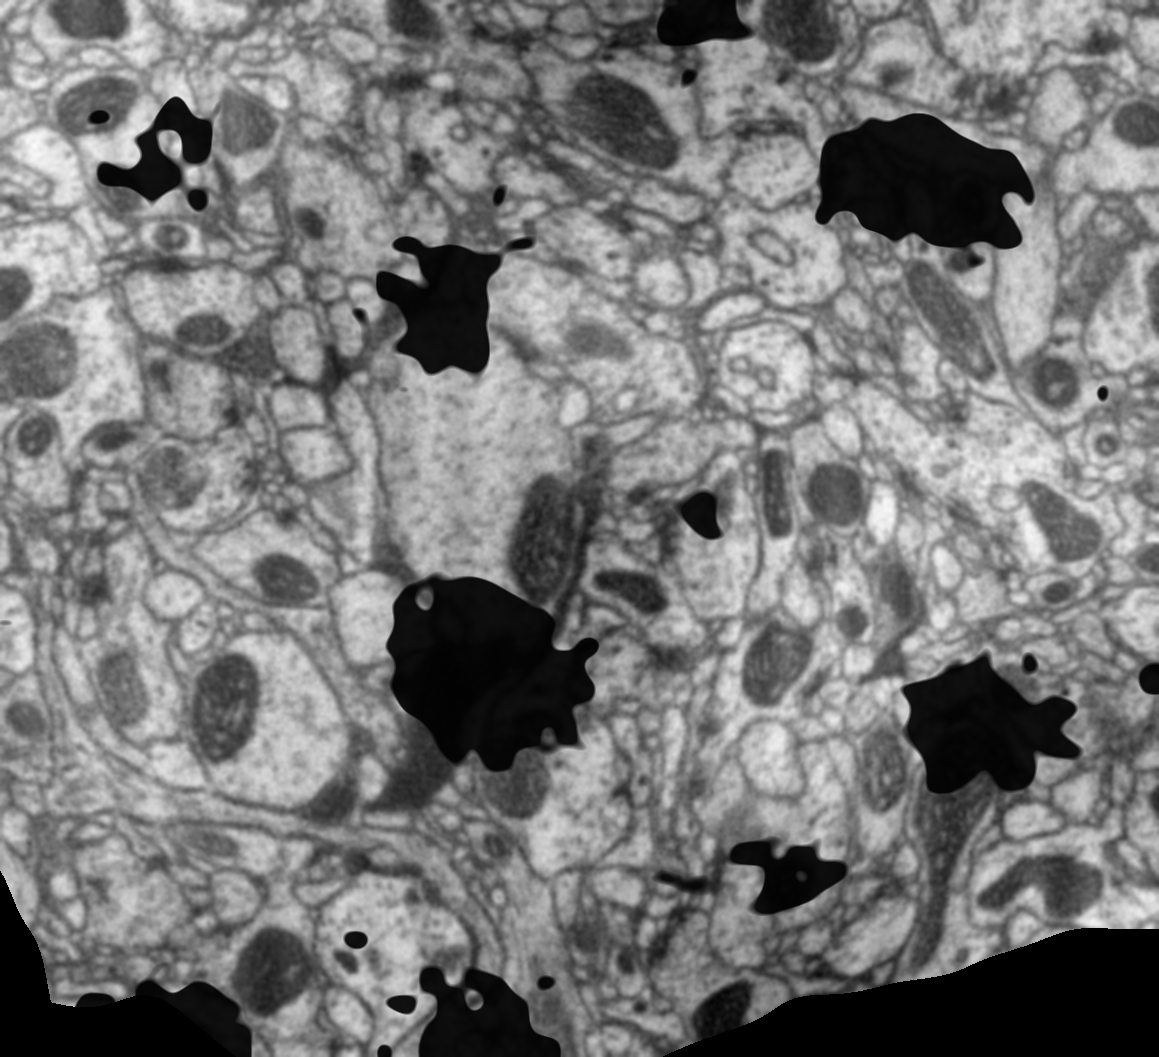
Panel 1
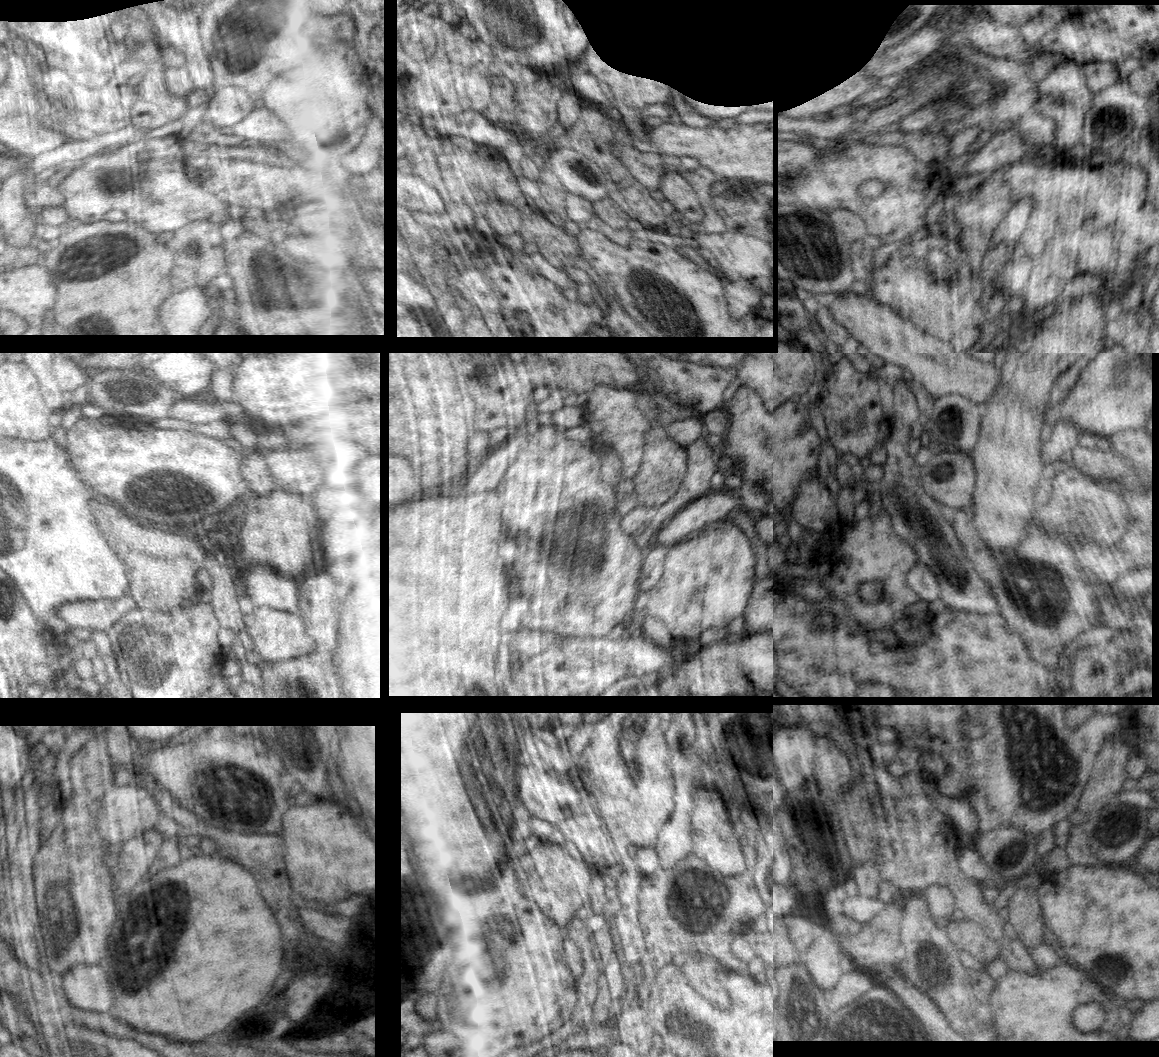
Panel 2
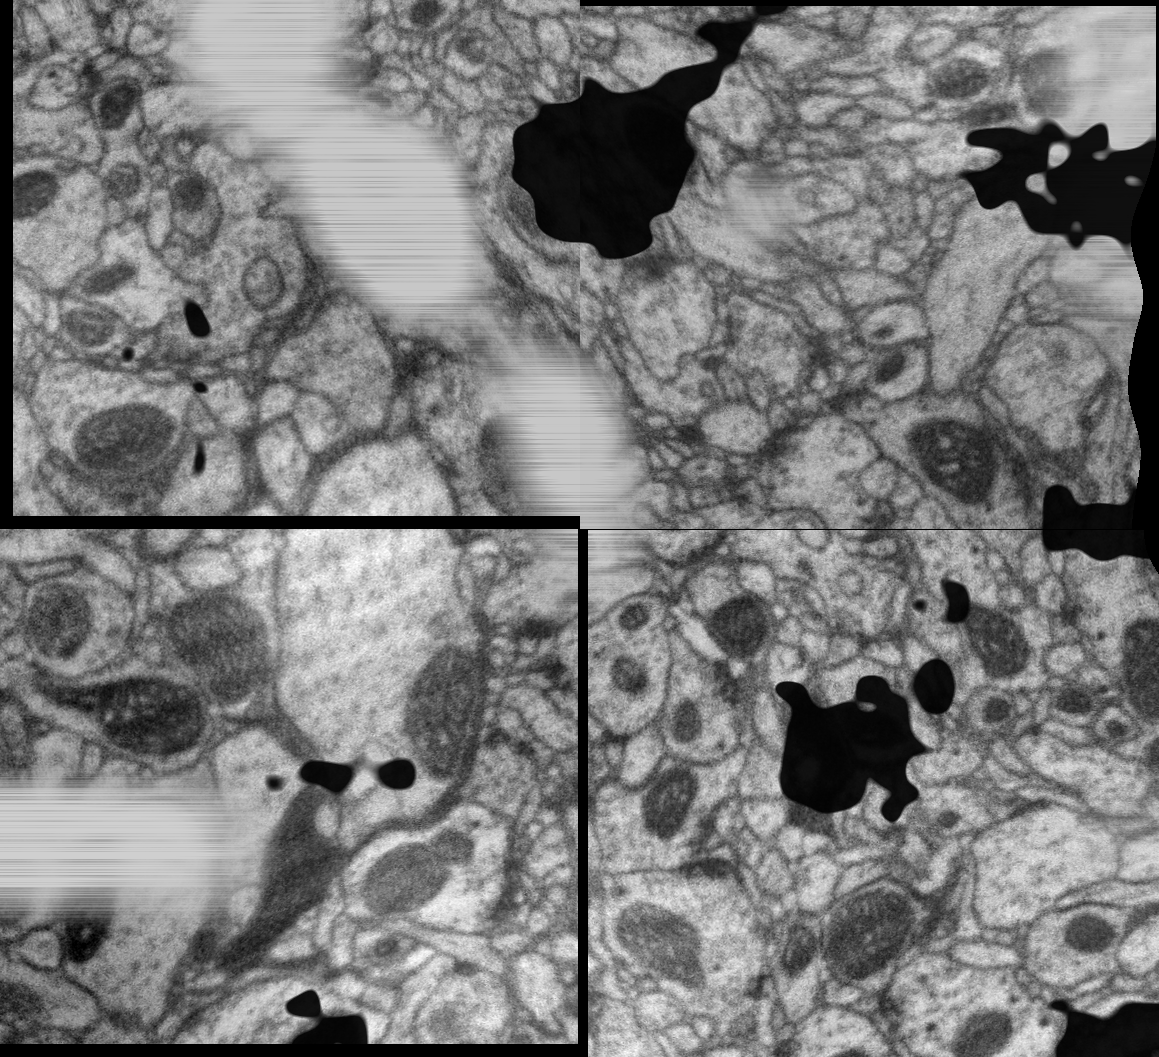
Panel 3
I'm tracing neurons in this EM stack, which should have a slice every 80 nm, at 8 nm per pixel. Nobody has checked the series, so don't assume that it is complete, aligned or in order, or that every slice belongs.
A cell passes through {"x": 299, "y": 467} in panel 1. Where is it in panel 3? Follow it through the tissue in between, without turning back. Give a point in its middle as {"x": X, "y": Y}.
{"x": 203, "y": 568}

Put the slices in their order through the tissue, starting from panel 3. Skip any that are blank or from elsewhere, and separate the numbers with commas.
3, 2, 1

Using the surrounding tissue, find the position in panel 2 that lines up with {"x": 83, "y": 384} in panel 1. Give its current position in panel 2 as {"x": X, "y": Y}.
{"x": 38, "y": 542}

